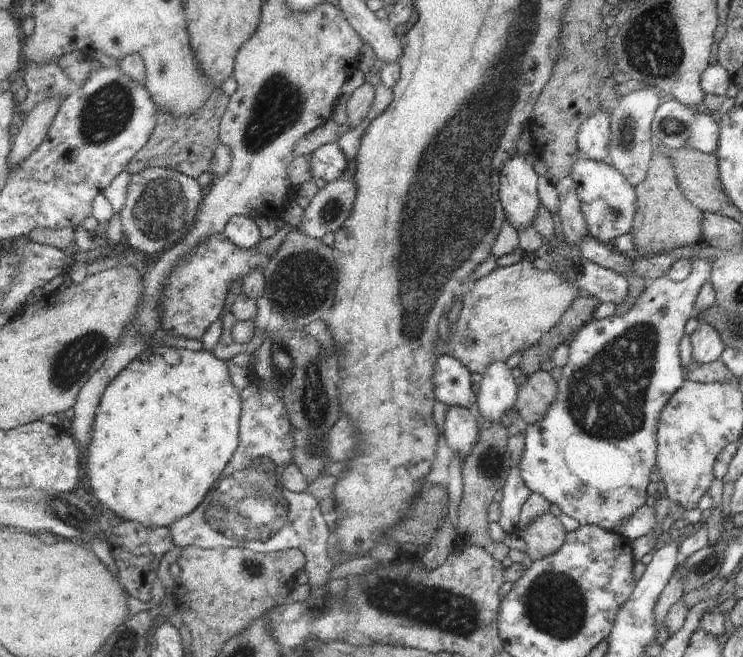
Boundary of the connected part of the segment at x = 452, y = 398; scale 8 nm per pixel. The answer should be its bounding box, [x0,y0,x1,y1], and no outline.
[434,356,479,409]

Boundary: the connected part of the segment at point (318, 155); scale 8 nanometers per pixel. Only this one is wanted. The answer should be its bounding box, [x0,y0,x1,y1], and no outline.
[314,142,350,183]

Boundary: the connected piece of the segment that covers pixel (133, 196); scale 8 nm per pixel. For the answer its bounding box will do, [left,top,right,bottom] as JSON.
[121,168,205,255]

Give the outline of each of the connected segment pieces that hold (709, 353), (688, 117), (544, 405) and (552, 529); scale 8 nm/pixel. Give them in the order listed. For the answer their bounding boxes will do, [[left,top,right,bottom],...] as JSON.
[[690,321,725,364],[650,97,720,154],[516,371,559,424],[518,512,566,562]]

